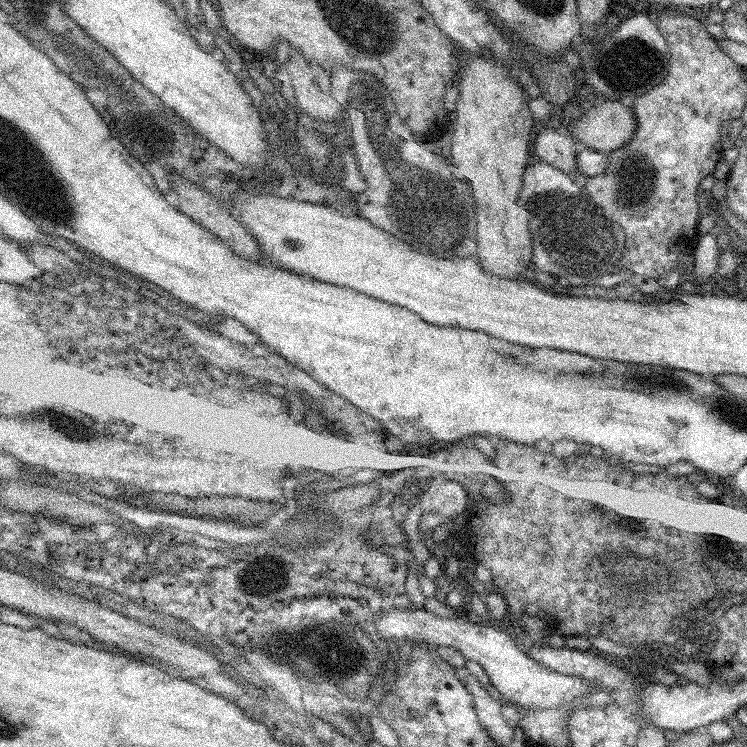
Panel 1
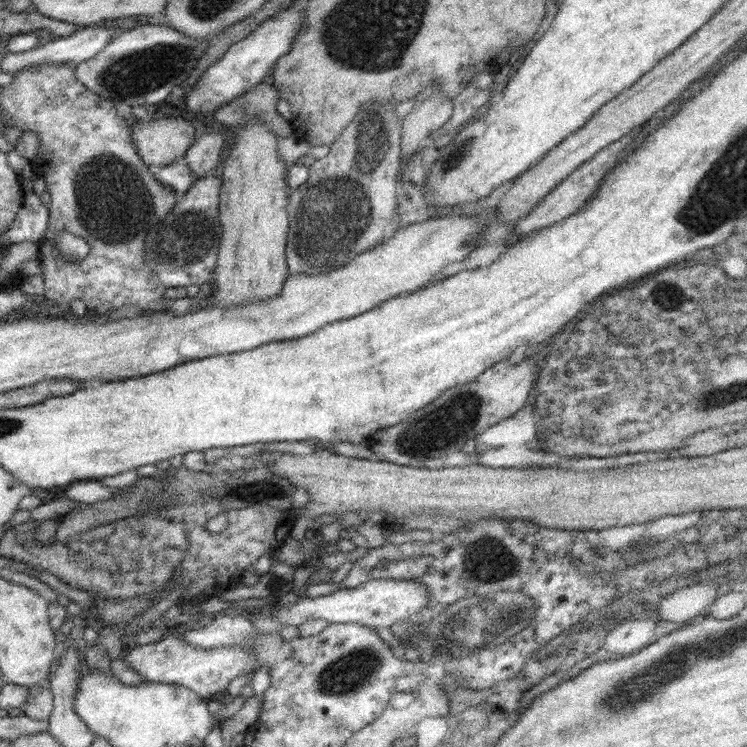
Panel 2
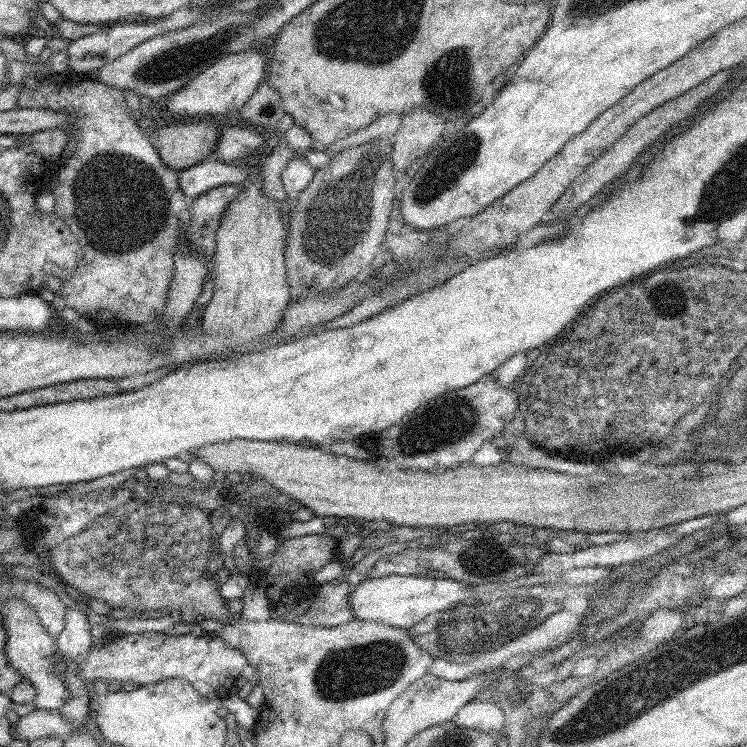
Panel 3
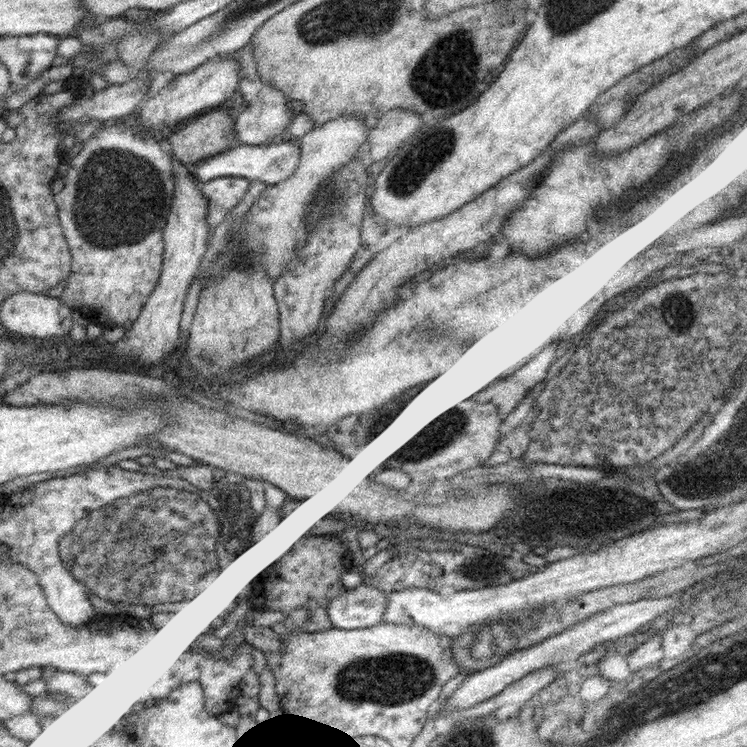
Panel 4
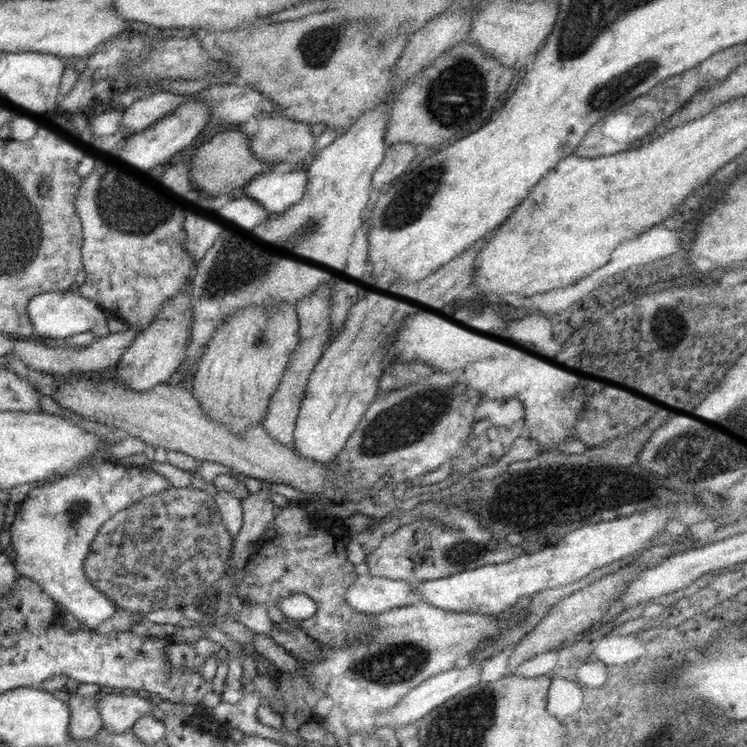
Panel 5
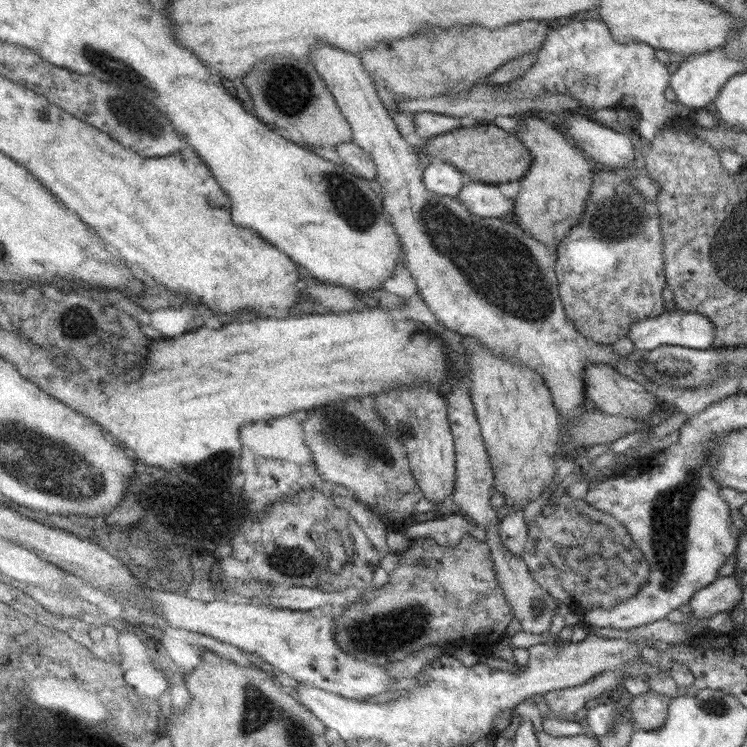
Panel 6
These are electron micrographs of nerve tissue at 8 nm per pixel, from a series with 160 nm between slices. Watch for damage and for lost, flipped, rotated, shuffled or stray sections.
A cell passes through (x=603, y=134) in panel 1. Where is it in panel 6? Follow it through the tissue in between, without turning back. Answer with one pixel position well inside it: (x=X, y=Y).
(x=485, y=153)

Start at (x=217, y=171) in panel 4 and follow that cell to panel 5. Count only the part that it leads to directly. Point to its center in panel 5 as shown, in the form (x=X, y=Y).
(x=279, y=192)

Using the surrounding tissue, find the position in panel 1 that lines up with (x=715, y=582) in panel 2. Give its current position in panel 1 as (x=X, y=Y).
(x=37, y=603)

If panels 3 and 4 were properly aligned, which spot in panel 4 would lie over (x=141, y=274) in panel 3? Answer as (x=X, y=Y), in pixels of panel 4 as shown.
(x=134, y=265)

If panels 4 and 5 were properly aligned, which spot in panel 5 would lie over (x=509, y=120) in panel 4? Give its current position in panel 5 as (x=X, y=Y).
(x=516, y=140)

